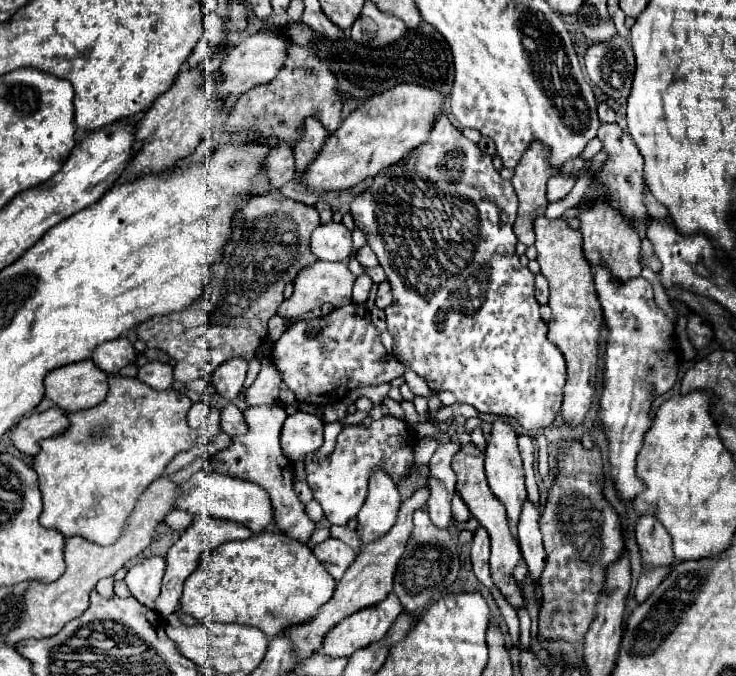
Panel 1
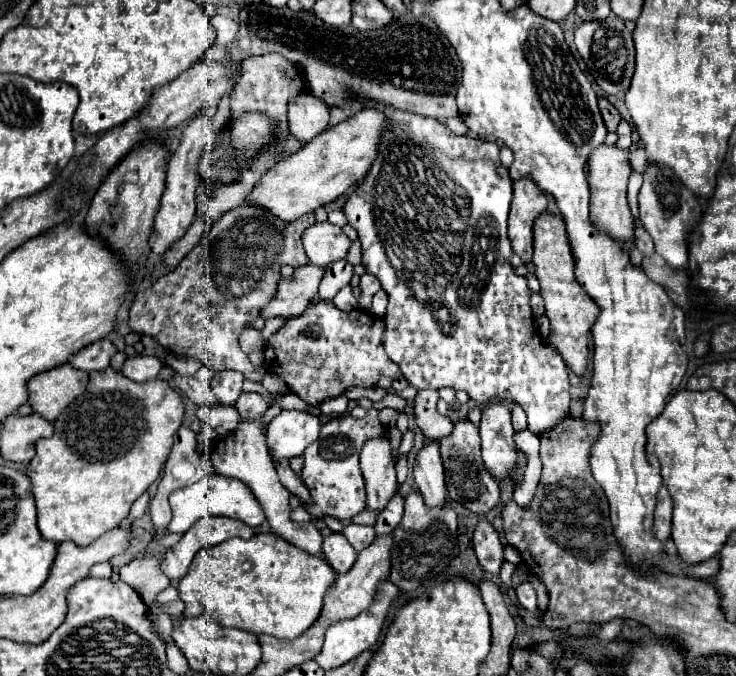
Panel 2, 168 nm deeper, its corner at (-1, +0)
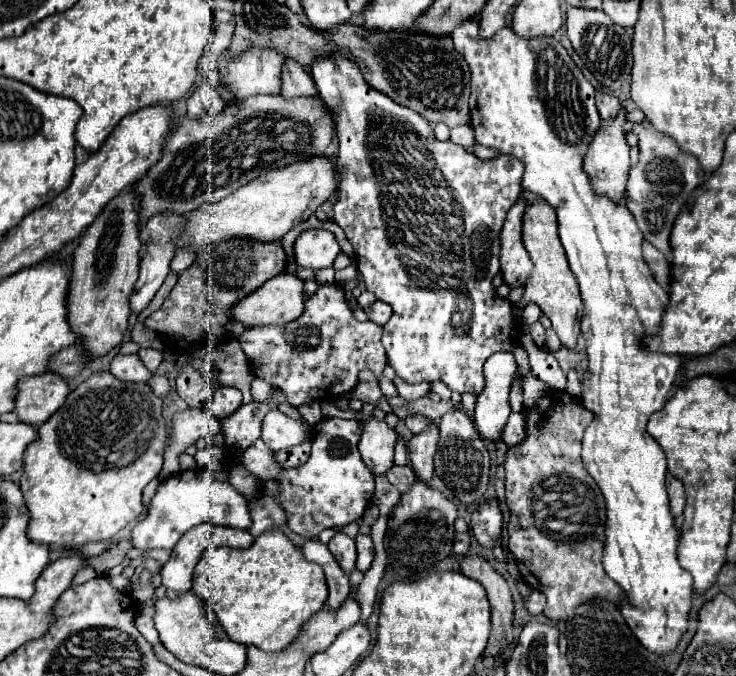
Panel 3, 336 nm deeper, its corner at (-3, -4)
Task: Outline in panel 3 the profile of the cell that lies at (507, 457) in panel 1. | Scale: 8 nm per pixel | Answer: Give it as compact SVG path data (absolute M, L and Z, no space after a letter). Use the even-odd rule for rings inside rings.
M508 352L492 354L484 364L486 388L482 390L482 394L478 394L474 424L482 440L488 440L492 444L502 440L502 432L512 412L508 394L514 374L516 374L516 362L514 356Z

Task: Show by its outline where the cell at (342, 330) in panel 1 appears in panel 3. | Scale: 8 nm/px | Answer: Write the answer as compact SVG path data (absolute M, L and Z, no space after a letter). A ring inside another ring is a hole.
M322 286L314 296L306 300L306 312L286 324L274 328L254 326L248 328L238 340L246 352L256 376L270 382L274 388L282 388L292 406L306 402L322 402L342 394L348 394L358 384L360 370L382 376L388 364L384 348L380 344L382 328L374 322L358 322L344 302L340 286Z

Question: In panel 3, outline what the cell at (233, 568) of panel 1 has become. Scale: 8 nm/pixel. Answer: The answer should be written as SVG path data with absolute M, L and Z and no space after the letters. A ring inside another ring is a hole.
M266 530L246 550L214 548L196 566L192 594L204 598L234 642L278 652L298 636L302 624L322 610L328 598L324 570L308 562L282 530Z

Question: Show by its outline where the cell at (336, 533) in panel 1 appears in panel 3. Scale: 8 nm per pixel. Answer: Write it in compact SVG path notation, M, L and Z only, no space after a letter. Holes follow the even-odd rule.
M358 534L356 536L356 548L358 548L358 562L356 568L360 570L368 570L372 560L374 560L374 544L372 538L366 534Z

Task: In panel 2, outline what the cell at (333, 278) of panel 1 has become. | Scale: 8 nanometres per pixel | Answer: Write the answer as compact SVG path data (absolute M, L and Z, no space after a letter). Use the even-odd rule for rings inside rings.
M306 264L306 266L296 268L290 280L280 278L272 302L260 308L260 316L292 318L292 316L302 314L310 306L310 302L318 296L318 284L322 276L324 276L324 268Z

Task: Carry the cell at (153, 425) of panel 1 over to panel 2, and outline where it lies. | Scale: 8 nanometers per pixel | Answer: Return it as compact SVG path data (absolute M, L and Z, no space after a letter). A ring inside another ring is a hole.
M112 366L100 372L90 372L86 392L68 404L54 420L54 436L36 442L36 456L26 470L32 482L42 538L56 544L70 540L78 546L88 546L92 540L116 528L128 516L132 502L160 476L162 464L172 450L174 434L182 424L182 414L184 404L180 394L160 378L138 384Z

